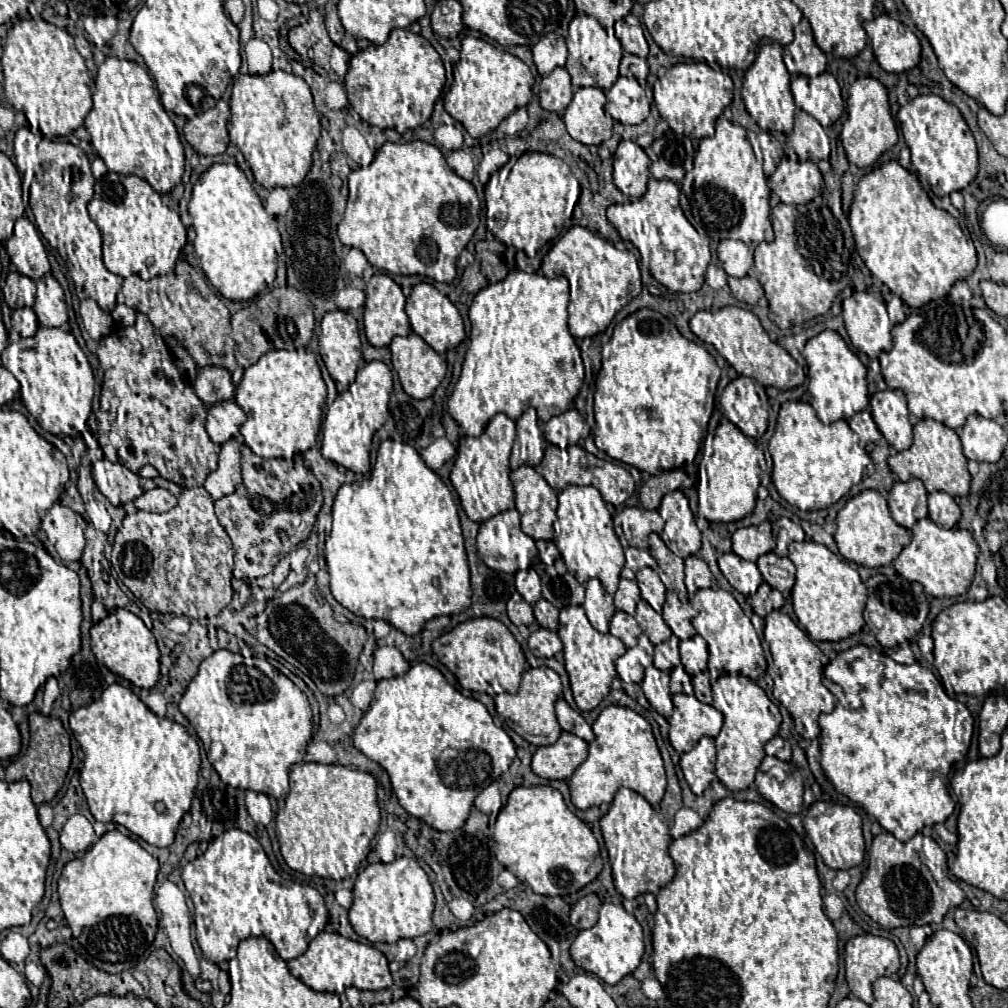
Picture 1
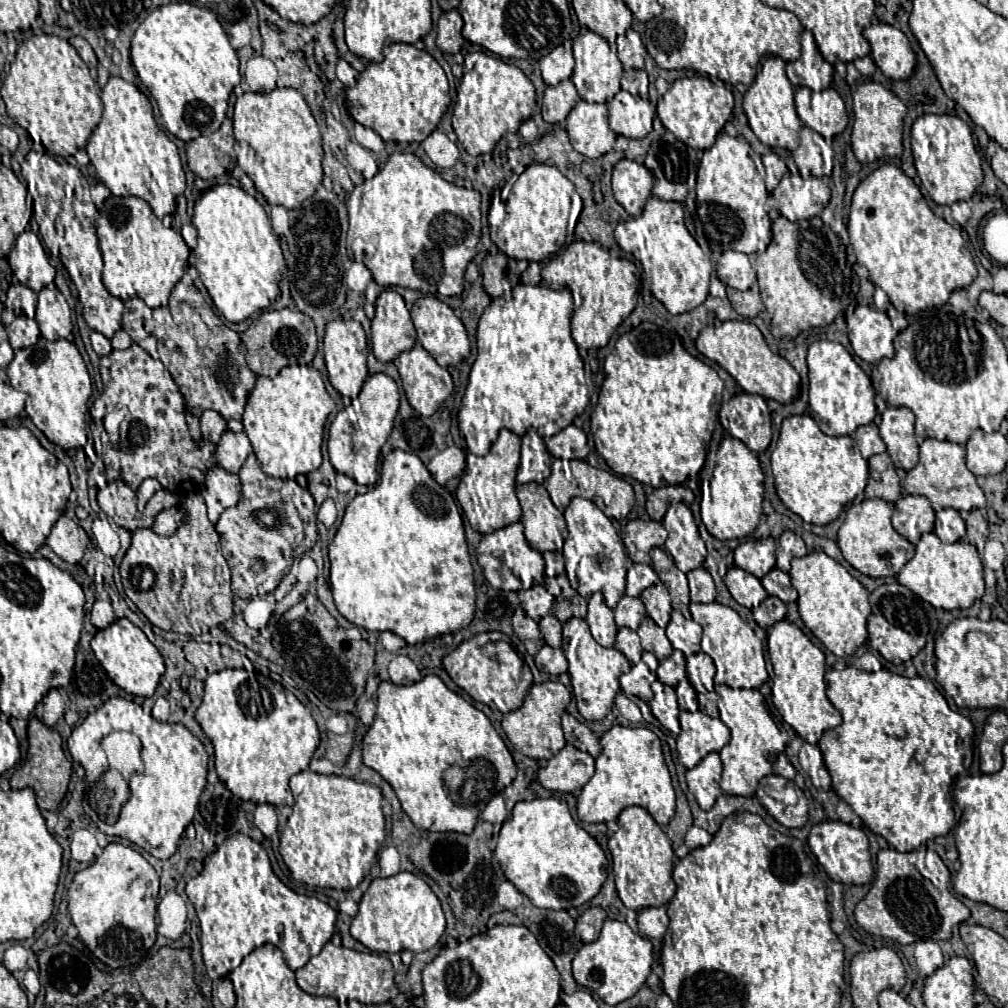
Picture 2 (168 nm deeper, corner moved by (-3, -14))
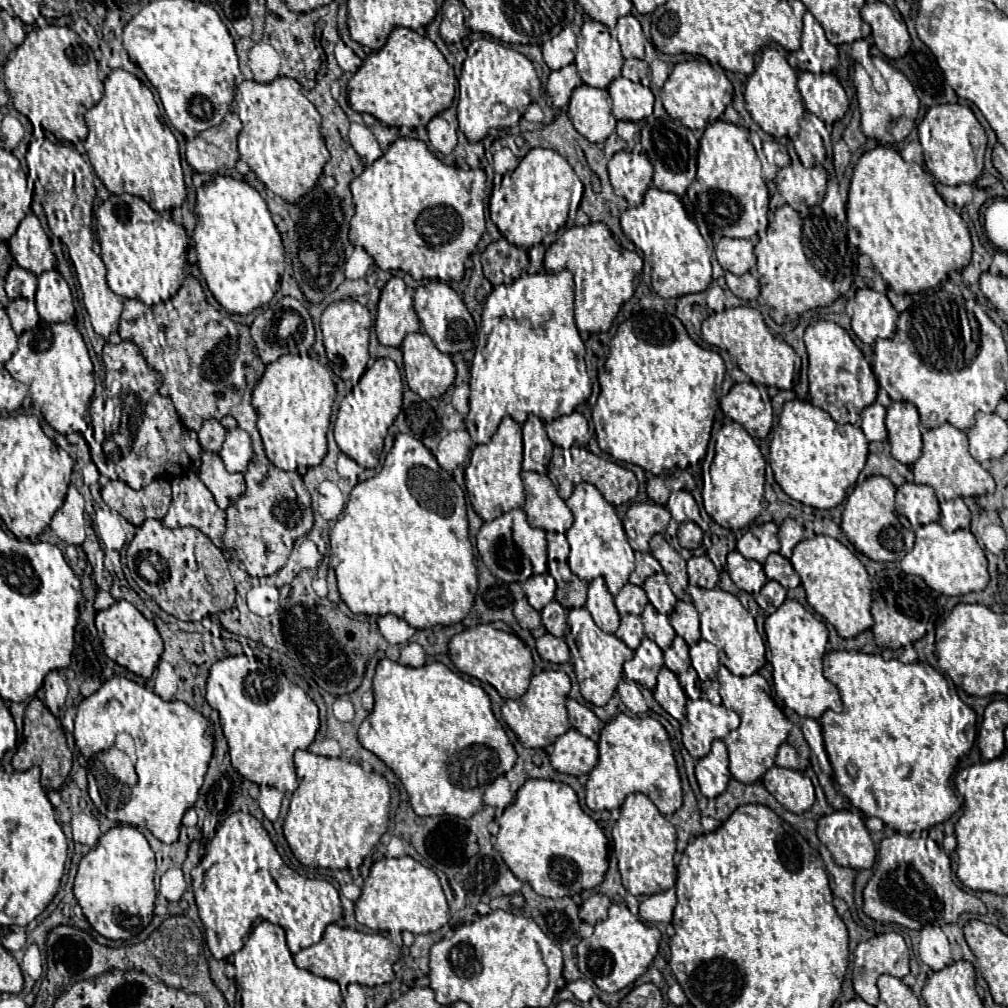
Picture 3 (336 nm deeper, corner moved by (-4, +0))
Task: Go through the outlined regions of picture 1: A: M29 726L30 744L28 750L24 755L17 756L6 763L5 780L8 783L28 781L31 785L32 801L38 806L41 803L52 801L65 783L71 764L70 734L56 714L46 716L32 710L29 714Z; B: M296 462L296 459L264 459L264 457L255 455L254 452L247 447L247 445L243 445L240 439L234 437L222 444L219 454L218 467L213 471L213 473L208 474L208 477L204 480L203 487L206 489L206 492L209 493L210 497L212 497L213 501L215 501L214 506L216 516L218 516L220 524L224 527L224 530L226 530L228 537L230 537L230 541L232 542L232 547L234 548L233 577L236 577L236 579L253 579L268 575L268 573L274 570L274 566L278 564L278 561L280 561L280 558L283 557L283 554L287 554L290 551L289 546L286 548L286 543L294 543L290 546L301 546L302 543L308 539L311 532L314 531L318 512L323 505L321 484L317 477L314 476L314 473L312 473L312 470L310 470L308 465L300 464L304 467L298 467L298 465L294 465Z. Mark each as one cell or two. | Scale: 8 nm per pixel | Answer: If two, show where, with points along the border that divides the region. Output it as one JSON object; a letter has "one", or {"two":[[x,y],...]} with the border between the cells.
{"A":"one","B":{"two":[[242,443],[240,445],[241,482],[232,492],[221,496],[215,502]]}}

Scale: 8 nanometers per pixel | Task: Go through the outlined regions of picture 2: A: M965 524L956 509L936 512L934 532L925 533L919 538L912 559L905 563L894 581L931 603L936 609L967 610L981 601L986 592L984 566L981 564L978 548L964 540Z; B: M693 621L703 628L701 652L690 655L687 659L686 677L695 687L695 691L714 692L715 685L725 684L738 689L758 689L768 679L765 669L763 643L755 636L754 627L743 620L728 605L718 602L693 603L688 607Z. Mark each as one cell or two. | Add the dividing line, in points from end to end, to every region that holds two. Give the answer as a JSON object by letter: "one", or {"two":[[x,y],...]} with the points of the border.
{"A":{"two":[[934,531],[944,542],[949,543],[959,539],[963,540]]},"B":{"two":[[702,651],[713,661],[715,668],[713,682],[715,684]]}}

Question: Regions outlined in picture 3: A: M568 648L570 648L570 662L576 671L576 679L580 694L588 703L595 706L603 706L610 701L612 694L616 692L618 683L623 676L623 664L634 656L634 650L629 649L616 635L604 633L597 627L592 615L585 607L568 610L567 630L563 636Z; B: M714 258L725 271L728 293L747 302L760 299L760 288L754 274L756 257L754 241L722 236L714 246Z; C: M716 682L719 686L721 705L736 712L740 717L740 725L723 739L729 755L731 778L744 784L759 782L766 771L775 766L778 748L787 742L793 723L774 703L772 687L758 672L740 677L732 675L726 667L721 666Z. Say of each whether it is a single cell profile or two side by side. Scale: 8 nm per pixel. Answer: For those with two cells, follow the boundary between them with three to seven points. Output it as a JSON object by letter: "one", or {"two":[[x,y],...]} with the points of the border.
{"A":"one","B":{"two":[[753,271],[738,275],[733,272],[725,272]]},"C":"one"}

